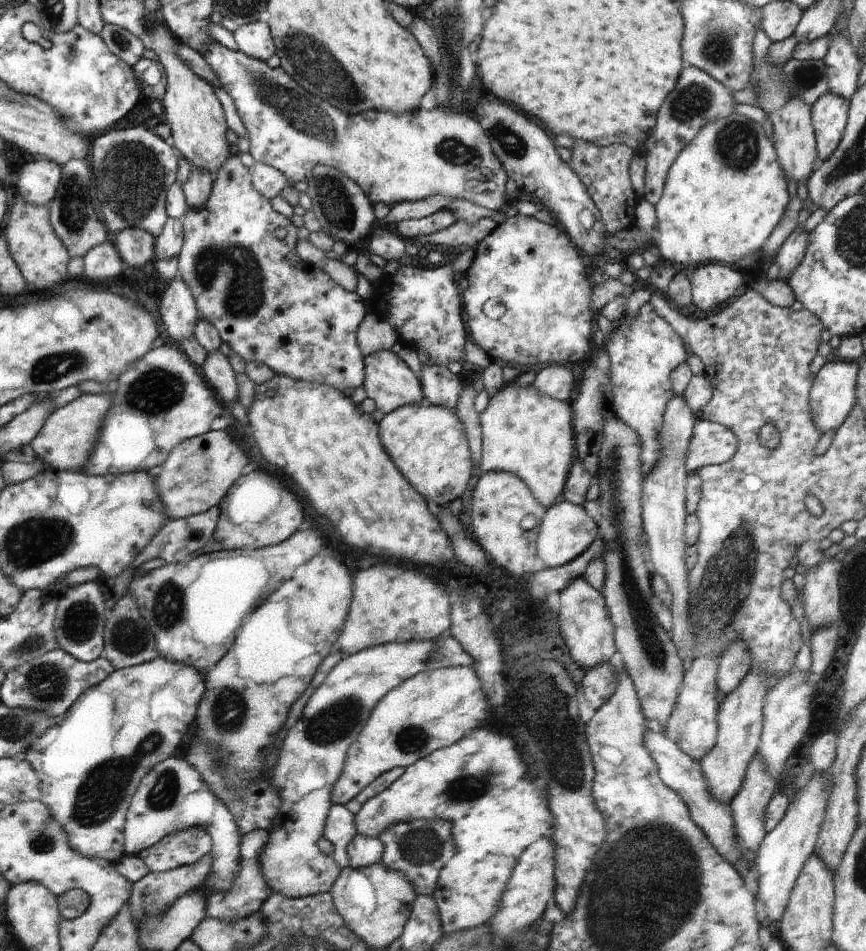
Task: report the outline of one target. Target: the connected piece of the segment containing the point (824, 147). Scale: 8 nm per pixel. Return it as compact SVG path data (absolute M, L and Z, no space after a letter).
M830 90L812 105L812 126L817 142L817 162L819 166L840 144L847 123L850 106L848 99Z

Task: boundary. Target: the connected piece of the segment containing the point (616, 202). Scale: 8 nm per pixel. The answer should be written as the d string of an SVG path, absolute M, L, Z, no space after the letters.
M576 139L570 150L572 158L569 165L586 187L586 192L594 201L596 208L601 212L607 232L616 236L622 230L629 230L634 226L635 205L639 199L630 183L629 170L634 151L626 145L596 146L581 139Z

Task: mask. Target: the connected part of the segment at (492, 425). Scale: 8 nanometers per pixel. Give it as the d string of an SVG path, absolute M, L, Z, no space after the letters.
M512 381L490 397L479 417L482 431L479 472L512 472L526 482L544 508L556 503L564 492L570 467L576 459L570 404L540 394L532 384L520 386Z

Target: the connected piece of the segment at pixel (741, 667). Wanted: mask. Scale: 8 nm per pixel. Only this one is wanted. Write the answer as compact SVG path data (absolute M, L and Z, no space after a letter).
M736 640L732 642L726 652L719 658L716 686L724 694L730 694L740 686L740 682L746 678L752 666L750 650L746 642Z

